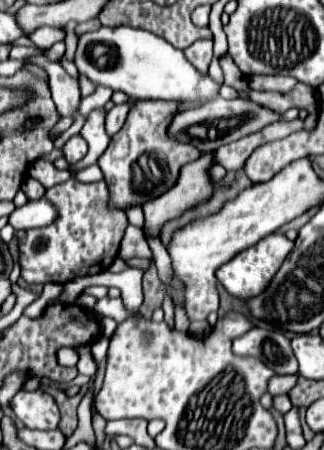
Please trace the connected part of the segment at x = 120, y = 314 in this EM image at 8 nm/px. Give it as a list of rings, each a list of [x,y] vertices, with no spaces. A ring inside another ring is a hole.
[[[112,297],[98,299],[96,311],[102,313],[104,317],[112,317],[116,323],[122,323],[122,321],[126,321],[128,317],[134,317],[134,311],[128,311],[128,309],[124,307],[122,299],[112,299]]]

